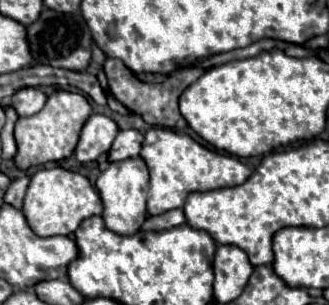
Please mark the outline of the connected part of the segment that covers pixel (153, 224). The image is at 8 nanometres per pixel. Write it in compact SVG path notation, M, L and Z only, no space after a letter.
M173 209L167 211L163 215L157 217L147 217L147 221L141 225L143 231L163 231L163 229L171 229L177 225L185 225L185 213L181 213L181 209Z

